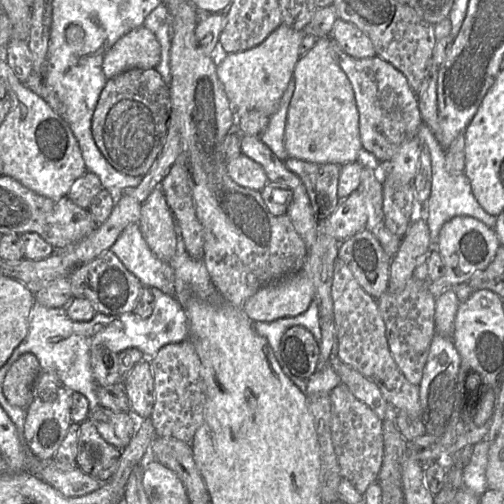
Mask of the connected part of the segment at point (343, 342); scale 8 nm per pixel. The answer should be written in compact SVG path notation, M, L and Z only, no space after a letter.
M340 259L334 265L331 293L338 336L338 357L374 382L389 406L421 418L419 385L411 384L398 368L388 346L385 323L376 299L360 286L349 267Z

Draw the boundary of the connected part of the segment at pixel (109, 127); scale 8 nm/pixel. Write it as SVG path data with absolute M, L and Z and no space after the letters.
M130 69L107 80L92 116L96 146L118 172L145 176L161 153L171 115L169 87L154 69Z

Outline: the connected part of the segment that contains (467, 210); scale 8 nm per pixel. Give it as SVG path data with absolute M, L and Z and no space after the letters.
M421 124L418 133L422 146L429 150L432 169L431 192L425 206L425 219L429 227L431 245L436 245L441 227L455 216L471 216L495 229L496 216L487 213L474 197L470 181L465 174L452 175L445 168L445 150L440 146L431 130Z

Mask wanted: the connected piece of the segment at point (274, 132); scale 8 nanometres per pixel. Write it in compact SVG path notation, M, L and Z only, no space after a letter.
M292 78L283 93L278 110L269 117L268 125L259 136L261 141L267 145L272 153L281 161L288 158L284 147L284 133L287 111L295 90L295 82Z

